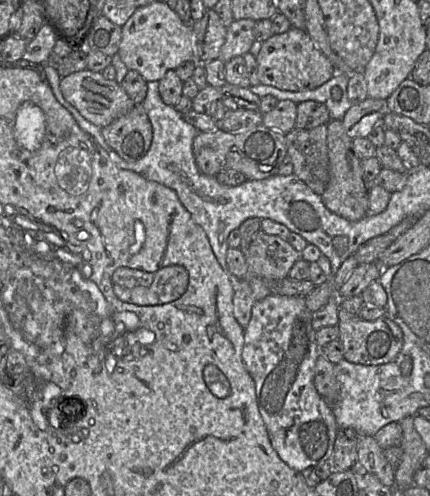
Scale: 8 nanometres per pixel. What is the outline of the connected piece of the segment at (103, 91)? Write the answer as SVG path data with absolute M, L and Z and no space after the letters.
M87 69L61 78L60 89L67 102L86 120L100 128L109 125L135 105L120 83L106 79L101 72Z

